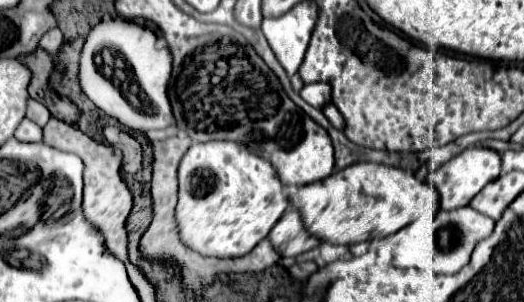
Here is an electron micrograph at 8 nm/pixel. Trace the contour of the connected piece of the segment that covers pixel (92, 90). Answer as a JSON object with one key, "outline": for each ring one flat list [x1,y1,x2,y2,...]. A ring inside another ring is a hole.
{"outline":[[108,17,102,19,92,31,88,33,88,39,84,39,82,55,80,55,80,87,86,93,86,97,102,109,106,115,118,119,120,125,132,129,132,131,154,131,170,127,174,121,172,105,168,103,168,79,172,77,172,53,168,49,156,47,156,35,148,27,142,27,134,21,126,21,122,17],[108,49,108,57,104,57,104,67,98,67,94,63,94,55],[128,85,136,85,142,93,146,93,146,105,136,99,128,99,124,95,124,89]]}

